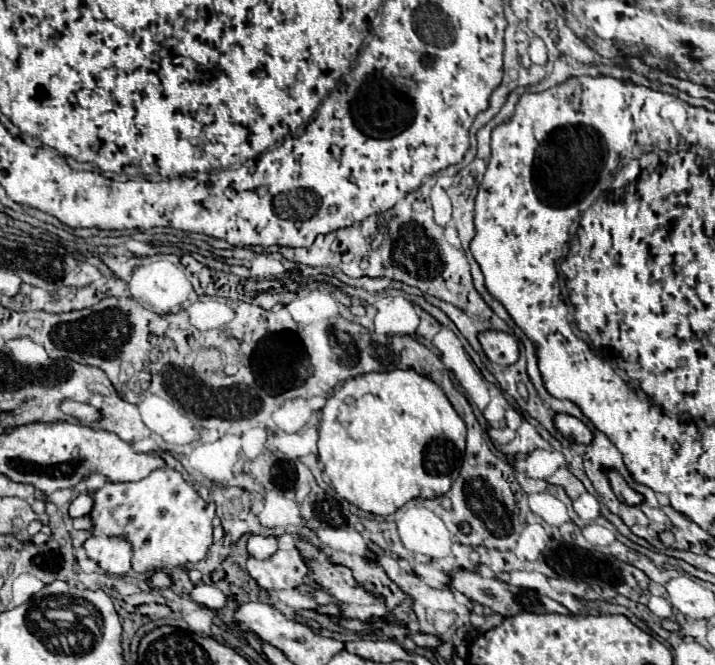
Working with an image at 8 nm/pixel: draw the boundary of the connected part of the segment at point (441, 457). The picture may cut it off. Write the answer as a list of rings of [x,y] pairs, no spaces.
[[[412,368],[368,372],[348,380],[336,390],[320,412],[318,454],[336,494],[364,512],[390,516],[412,498],[436,498],[450,490],[460,472],[466,450],[466,424],[456,414],[446,394],[430,378]]]

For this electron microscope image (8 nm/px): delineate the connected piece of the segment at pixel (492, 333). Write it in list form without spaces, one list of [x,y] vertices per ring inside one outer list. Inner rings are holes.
[[[486,330],[478,334],[478,340],[482,344],[484,354],[490,358],[490,362],[508,366],[518,360],[518,342],[508,332],[498,330]]]

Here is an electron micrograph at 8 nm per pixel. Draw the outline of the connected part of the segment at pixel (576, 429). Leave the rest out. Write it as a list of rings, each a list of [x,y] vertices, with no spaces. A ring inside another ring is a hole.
[[[556,414],[554,416],[554,426],[556,430],[570,442],[580,442],[580,444],[590,444],[592,440],[592,432],[588,430],[588,426],[568,414]]]

